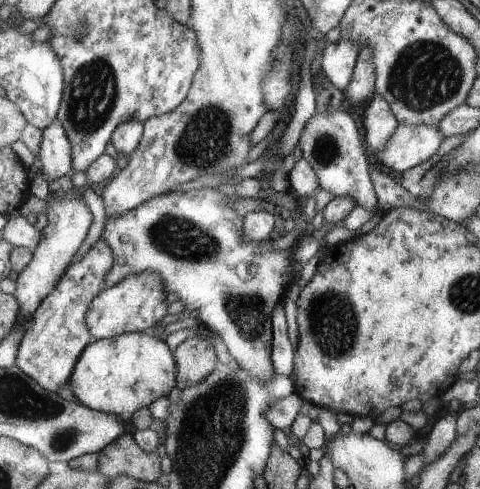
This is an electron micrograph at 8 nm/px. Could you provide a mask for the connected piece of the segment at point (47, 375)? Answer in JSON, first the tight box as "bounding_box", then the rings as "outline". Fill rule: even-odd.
{"bounding_box":[16,235,114,392],"outline":[[[102,235],[80,259],[66,270],[57,288],[35,311],[21,341],[16,365],[49,392],[68,383],[68,378],[71,377],[78,358],[91,344],[92,334],[86,324],[86,318],[92,302],[109,288],[106,277],[114,265],[112,246]]]}

